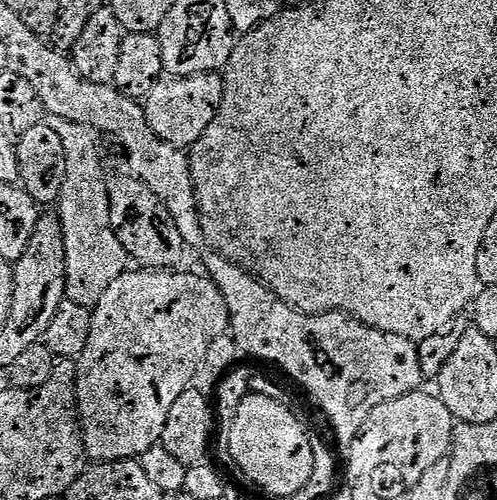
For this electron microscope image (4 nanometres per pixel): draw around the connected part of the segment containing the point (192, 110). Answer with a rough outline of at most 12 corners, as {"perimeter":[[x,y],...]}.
{"perimeter":[[219,72],[161,78],[149,126],[190,149],[223,107]]}

